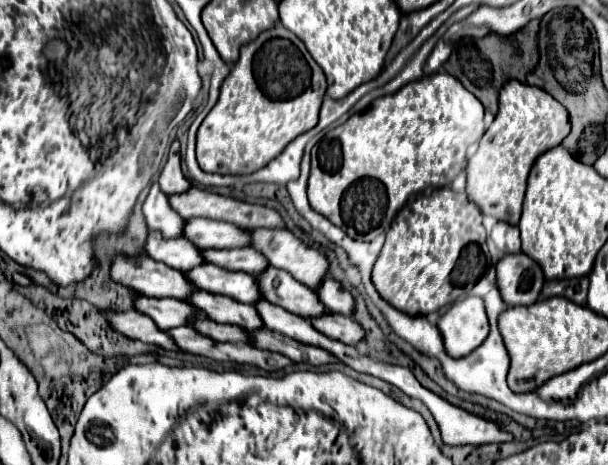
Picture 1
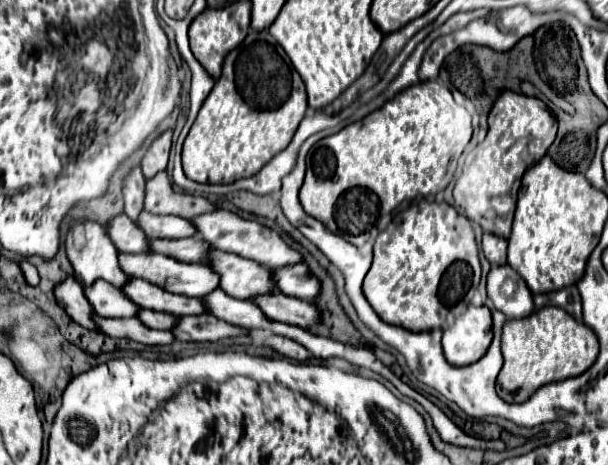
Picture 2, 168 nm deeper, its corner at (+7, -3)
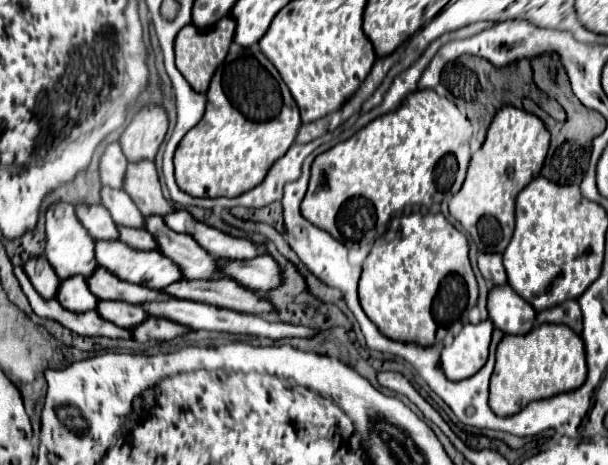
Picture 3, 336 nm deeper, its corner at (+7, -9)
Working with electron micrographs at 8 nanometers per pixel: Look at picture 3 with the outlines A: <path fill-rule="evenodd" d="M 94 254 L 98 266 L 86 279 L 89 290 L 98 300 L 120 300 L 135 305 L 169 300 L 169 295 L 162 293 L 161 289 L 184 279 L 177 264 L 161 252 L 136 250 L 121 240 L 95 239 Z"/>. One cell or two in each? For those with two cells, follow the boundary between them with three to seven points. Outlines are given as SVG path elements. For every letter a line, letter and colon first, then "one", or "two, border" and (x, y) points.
A: two, border (98, 265), (130, 283), (143, 284), (160, 291)

